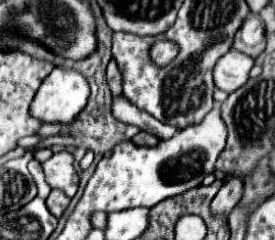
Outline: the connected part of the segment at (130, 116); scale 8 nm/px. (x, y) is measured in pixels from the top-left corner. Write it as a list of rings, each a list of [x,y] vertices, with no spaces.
[[[122,94],[120,96],[112,96],[112,116],[116,116],[116,120],[120,120],[124,124],[138,126],[140,130],[150,132],[160,140],[172,138],[176,134],[176,128],[172,128],[168,124],[162,124],[154,116],[148,116],[148,112],[144,112],[140,108],[136,108],[134,104],[130,104]]]

